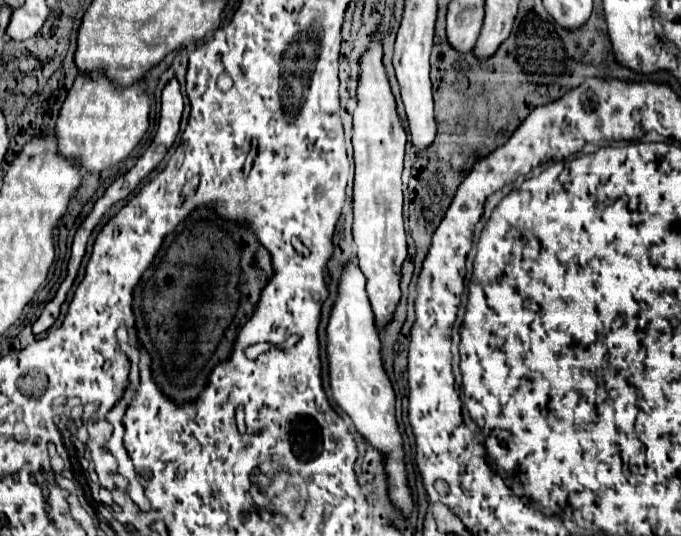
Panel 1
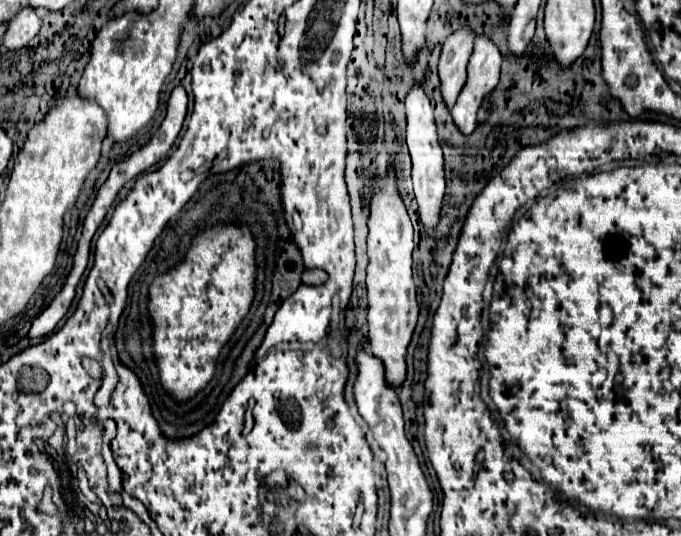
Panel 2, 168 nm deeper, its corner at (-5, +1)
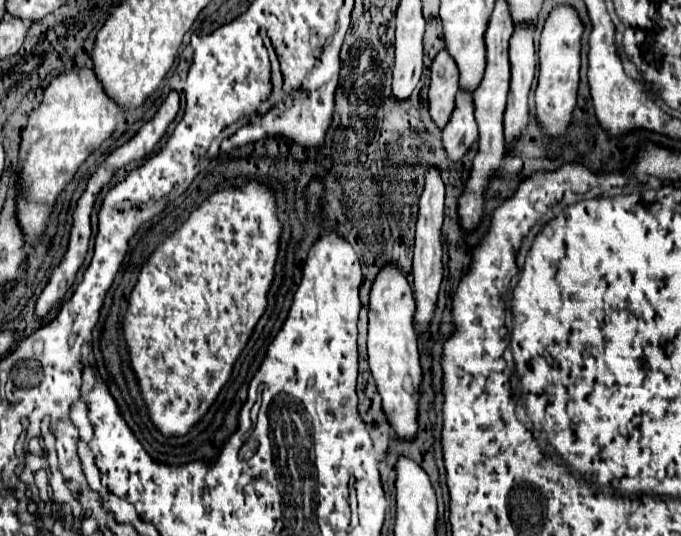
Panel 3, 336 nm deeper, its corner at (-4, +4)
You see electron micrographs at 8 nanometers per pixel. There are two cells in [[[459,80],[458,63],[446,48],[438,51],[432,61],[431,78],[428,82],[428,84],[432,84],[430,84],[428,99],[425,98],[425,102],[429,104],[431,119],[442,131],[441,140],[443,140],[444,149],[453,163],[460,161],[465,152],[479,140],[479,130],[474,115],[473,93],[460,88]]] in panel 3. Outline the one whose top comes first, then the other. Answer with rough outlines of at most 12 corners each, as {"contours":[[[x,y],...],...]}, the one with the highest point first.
{"contours":[[[446,48],[432,61],[425,102],[439,129],[460,89],[458,63]],[[460,88],[441,129],[453,163],[479,140],[473,93]]]}

